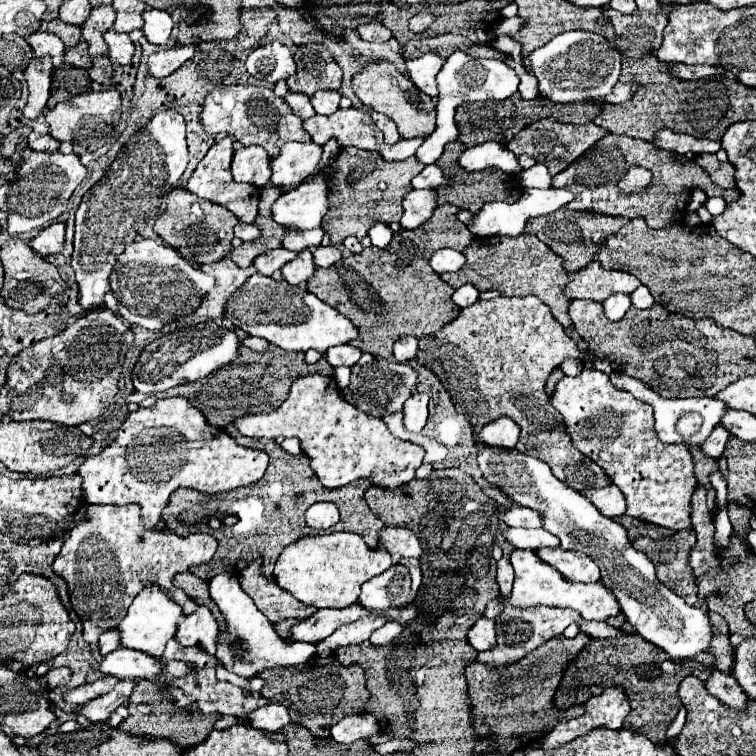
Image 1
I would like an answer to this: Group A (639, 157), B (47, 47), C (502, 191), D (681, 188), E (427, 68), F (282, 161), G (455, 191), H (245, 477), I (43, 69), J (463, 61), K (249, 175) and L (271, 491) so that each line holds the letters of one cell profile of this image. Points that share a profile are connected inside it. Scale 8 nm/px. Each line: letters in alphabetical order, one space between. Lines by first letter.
A D
B
C G
E
F
H
I
J
K
L

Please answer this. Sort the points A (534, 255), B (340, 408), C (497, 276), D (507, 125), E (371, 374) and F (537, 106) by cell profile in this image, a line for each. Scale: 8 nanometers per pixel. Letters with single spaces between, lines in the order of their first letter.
A C
B
D F
E

